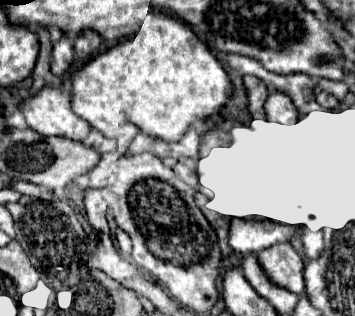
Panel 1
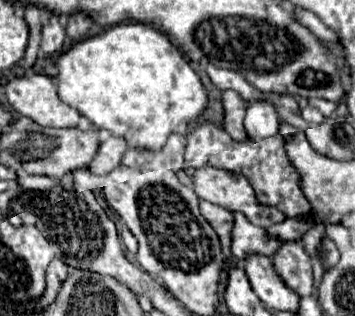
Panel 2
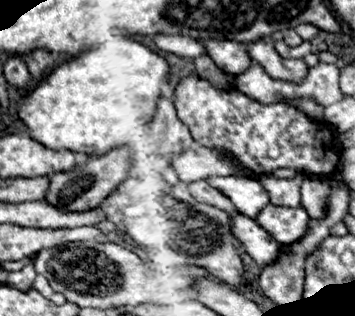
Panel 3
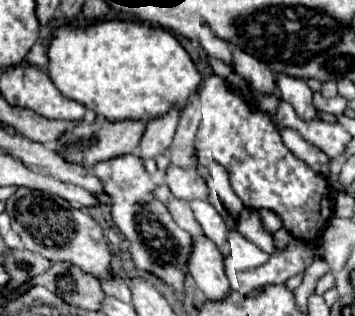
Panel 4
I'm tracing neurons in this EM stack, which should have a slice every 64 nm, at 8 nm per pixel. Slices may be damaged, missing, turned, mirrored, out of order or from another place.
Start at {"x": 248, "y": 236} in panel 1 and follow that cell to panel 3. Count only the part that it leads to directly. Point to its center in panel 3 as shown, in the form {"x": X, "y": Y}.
{"x": 247, "y": 194}

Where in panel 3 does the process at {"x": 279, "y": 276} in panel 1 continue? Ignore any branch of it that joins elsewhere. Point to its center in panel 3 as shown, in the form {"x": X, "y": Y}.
{"x": 316, "y": 191}

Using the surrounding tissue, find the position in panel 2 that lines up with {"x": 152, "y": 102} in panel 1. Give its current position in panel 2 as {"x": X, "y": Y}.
{"x": 135, "y": 119}

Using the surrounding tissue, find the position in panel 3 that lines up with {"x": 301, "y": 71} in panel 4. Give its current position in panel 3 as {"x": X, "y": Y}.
{"x": 258, "y": 28}

